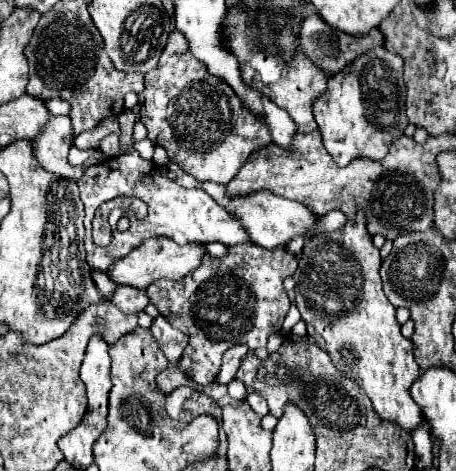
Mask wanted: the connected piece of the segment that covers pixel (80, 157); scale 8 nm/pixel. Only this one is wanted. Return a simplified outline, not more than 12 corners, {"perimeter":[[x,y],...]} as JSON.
{"perimeter":[[73,146],[67,160],[81,166],[95,150],[79,150]]}

